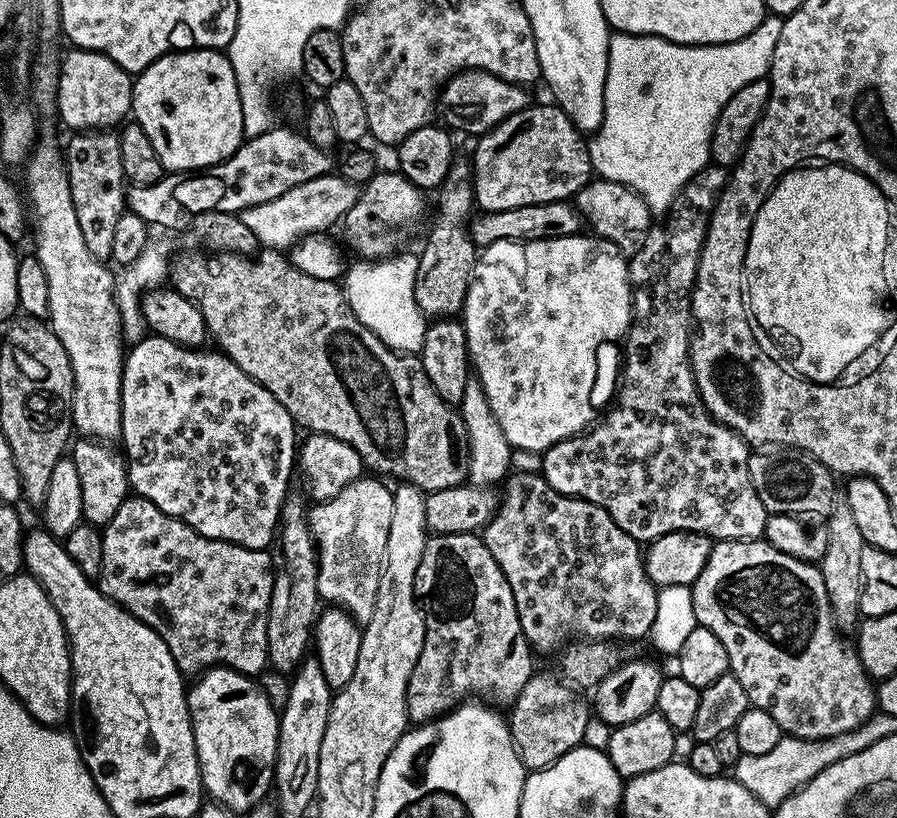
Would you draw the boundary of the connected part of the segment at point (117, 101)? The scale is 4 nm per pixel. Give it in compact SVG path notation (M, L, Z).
M85 48L68 50L60 62L56 110L68 130L112 130L131 113L133 77L109 56Z

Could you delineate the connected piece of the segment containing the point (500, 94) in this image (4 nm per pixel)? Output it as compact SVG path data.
M469 70L458 72L452 76L440 89L438 97L438 116L449 129L461 128L464 132L483 134L491 128L496 128L506 118L518 114L529 107L530 100L523 87L511 84L489 72Z

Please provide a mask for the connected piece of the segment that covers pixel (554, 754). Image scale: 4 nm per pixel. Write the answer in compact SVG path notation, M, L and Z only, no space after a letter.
M533 674L526 686L522 686L522 694L518 694L518 698L510 706L512 741L525 769L550 766L558 762L562 754L583 745L586 722L590 719L589 701L587 704L573 685L557 680L552 676Z

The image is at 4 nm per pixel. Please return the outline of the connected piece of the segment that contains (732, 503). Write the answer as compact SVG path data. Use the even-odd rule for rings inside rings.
M711 162L702 170L698 170L698 174L694 174L694 178L690 178L690 182L686 182L686 186L682 186L680 195L677 196L675 204L672 205L667 215L655 226L648 229L646 238L638 251L631 253L628 260L628 281L632 284L632 315L634 319L628 327L626 339L623 341L625 344L624 350L622 349L622 387L619 389L618 399L614 404L616 409L613 412L610 412L611 410L605 411L603 413L605 415L604 421L600 425L597 423L581 435L566 438L562 442L550 446L542 454L542 460L544 460L542 475L546 483L554 486L554 490L558 490L562 494L578 496L581 500L588 500L600 508L605 508L610 514L610 518L614 518L614 522L618 522L618 526L622 526L622 530L626 530L626 534L630 534L641 542L651 542L662 534L670 534L671 532L700 532L704 536L711 536L716 542L722 540L759 540L764 535L764 527L770 515L762 506L762 498L758 498L758 490L754 490L754 482L750 482L749 444L734 430L730 430L708 413L700 397L700 392L696 388L696 379L692 373L690 359L692 288L696 285L696 267L706 238L708 223L716 205L716 197L722 194L722 190L726 186L728 173L729 169L722 167L721 164Z

